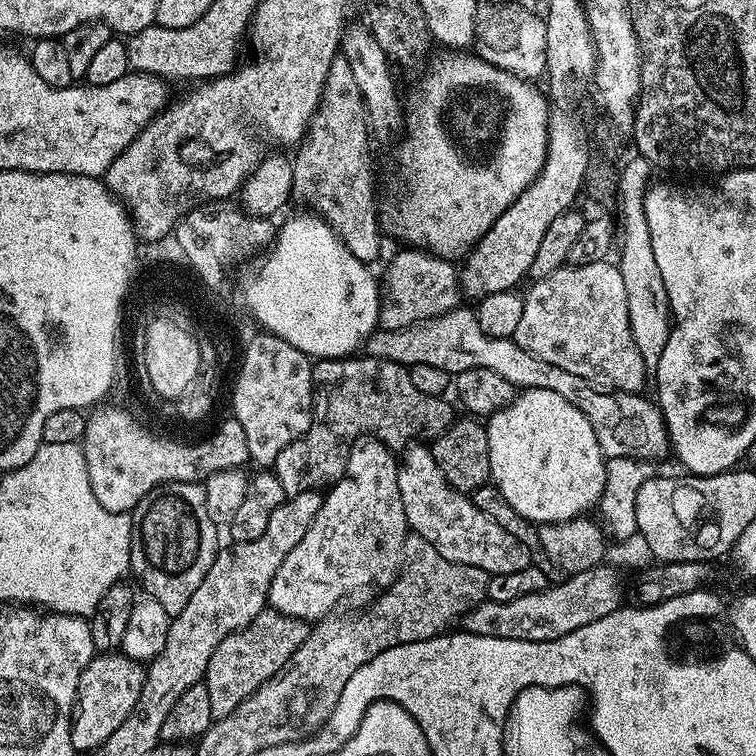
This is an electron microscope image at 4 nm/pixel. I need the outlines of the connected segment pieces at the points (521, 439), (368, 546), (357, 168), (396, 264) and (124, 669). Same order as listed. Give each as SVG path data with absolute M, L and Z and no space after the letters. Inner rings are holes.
M527 388L523 389L516 397L502 410L496 412L494 415L490 416L486 422L486 430L487 430L487 441L490 445L490 468L492 474L492 480L494 486L499 490L504 498L510 503L510 506L514 507L514 510L518 512L518 514L522 514L523 517L531 521L535 524L556 524L558 521L566 521L573 520L581 517L583 514L589 513L588 511L591 507L592 509L599 503L601 496L605 490L605 482L606 482L606 457L604 452L601 450L601 446L598 444L597 434L594 432L594 428L590 425L589 419L586 418L584 414L576 406L570 404L570 402L566 401L566 398L560 397L559 394L555 393L554 390L538 390L537 388Z
M361 438L353 444L348 455L348 461L344 467L344 475L327 489L322 506L318 510L318 518L314 518L310 530L306 530L306 538L302 538L302 542L298 542L298 546L294 546L294 550L290 550L290 554L286 554L286 562L282 562L282 566L278 566L278 574L274 574L274 582L270 582L268 604L271 611L280 612L283 616L293 616L299 620L319 622L333 615L339 609L336 607L347 596L352 596L355 592L364 592L367 588L383 590L389 588L396 581L396 577L400 575L400 566L404 562L404 543L408 541L410 535L406 510L402 506L402 494L398 494L399 473L400 465L398 463L397 453L393 449L386 447L382 441L375 438Z
M337 54L330 62L320 106L308 124L308 135L290 160L292 196L321 216L354 258L372 266L380 256L380 212L376 209L376 176L372 173L368 140L370 129L362 90L358 90L350 62Z
M415 246L405 249L389 262L384 280L382 276L379 327L386 332L409 328L411 324L421 324L423 320L446 314L462 300L458 268L453 261L442 260Z
M123 651L106 652L92 657L92 661L84 667L80 675L76 706L72 709L72 747L77 753L95 753L102 746L102 742L106 742L106 738L110 738L110 734L114 734L114 730L118 730L118 726L122 726L122 722L130 718L130 710L134 710L142 694L145 675L145 665L124 655Z

